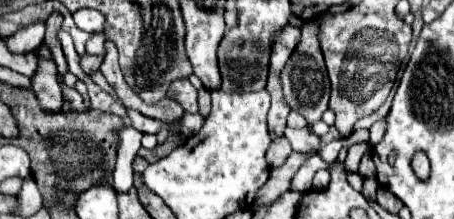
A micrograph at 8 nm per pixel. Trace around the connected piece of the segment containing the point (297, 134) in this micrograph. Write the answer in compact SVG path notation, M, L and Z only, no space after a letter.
M287 128L285 138L291 142L293 152L303 152L303 154L317 154L319 152L321 138L317 134L313 134L309 128L303 128L303 130Z

